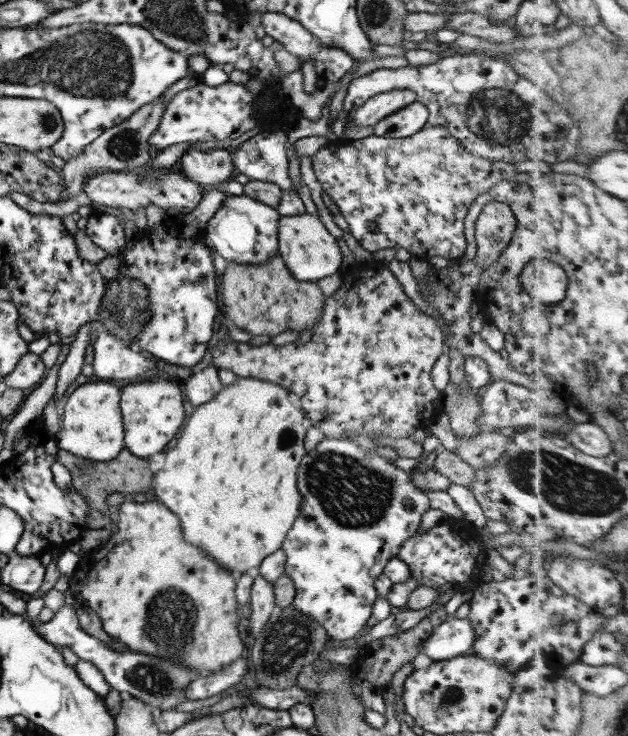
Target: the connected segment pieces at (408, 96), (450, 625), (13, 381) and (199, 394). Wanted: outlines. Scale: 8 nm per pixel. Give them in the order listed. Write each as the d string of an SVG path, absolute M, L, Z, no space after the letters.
M389 90L389 92L375 94L365 100L361 106L347 113L349 117L346 124L372 127L373 124L377 124L403 106L409 106L413 101L415 101L413 90Z
M448 616L440 625L433 627L429 636L425 637L425 643L421 641L419 652L435 662L469 656L473 639L475 634L467 618Z
M27 352L19 358L15 368L3 376L4 384L7 388L30 391L42 382L46 371L39 355Z
M210 365L190 374L189 379L185 382L185 398L194 407L199 406L199 404L205 404L207 400L213 399L221 388L217 368Z

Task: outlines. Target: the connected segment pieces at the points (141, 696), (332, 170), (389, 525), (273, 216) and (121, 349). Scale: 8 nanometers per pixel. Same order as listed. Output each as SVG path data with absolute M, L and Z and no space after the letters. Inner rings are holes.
M73 588L62 593L64 595L63 605L49 621L34 628L37 634L41 636L41 640L53 644L57 649L69 648L78 659L93 664L101 672L103 680L111 689L113 688L119 693L128 692L131 697L143 701L151 708L173 710L177 703L185 700L185 685L191 682L191 678L195 678L195 674L191 670L185 670L177 664L171 664L171 662L163 660L161 656L149 656L149 654L139 654L139 652L131 652L131 650L115 651L111 645L107 645L79 628L75 609L72 605L77 598Z
M425 124L421 130L417 130L415 134L405 136L405 138L381 138L375 134L369 134L369 136L365 136L365 138L359 138L357 140L349 139L344 142L330 141L325 147L320 148L315 154L311 155L310 159L311 168L315 173L317 182L319 182L322 188L322 192L327 193L330 199L335 203L339 214L341 214L348 224L349 232L363 249L374 253L375 251L385 248L402 248L409 252L414 258L426 259L427 261L429 258L435 256L447 260L459 259L459 257L463 256L466 248L466 240L465 236L463 236L463 219L469 205L476 200L477 196L487 192L489 188L493 187L495 183L503 179L511 179L521 168L520 166L507 162L493 162L489 159L478 157L466 151L456 138L449 136L449 132L447 132L445 127L428 126L427 124ZM368 221L374 222L377 230L370 230L366 225Z
M324 437L317 445L307 451L298 464L296 487L301 495L300 514L296 516L291 529L282 540L281 550L285 554L285 565L283 565L282 574L287 574L293 582L295 594L292 600L295 610L301 610L301 614L313 618L319 626L325 629L327 639L330 640L347 640L353 638L365 625L367 618L371 616L371 604L378 594L373 587L373 580L382 573L383 566L390 558L397 556L397 550L401 543L405 542L409 536L413 535L420 527L420 520L425 511L439 510L444 512L448 519L460 520L463 517L461 510L455 506L452 498L445 491L423 491L411 483L409 471L403 471L393 465L390 459L381 457L375 453L372 447L363 448L353 442L351 438L336 439Z
M243 194L228 195L206 222L201 234L227 263L261 265L278 255L277 220L279 214L273 207Z
M99 328L97 330L97 336L95 336L95 341L93 341L93 361L91 362L92 374L98 379L110 382L112 380L129 380L129 378L136 378L141 376L141 374L161 374L163 378L163 370L160 372L157 370L157 364L159 364L159 359L157 357L143 356L139 353L139 350L134 348L125 347L117 337L113 337Z

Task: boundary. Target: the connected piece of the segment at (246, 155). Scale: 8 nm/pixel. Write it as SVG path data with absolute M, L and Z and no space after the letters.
M264 130L251 136L231 151L231 164L249 179L270 182L282 191L293 190L287 174L283 130Z

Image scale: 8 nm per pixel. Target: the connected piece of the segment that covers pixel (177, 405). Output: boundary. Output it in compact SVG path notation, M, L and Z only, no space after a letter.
M147 378L143 384L129 384L124 386L120 391L119 408L121 411L123 430L125 430L123 436L123 444L125 448L136 456L137 458L147 459L151 454L157 454L161 452L163 447L181 428L183 424L183 418L185 418L185 412L183 411L183 396L176 384L170 384L167 381L158 381L155 379Z

